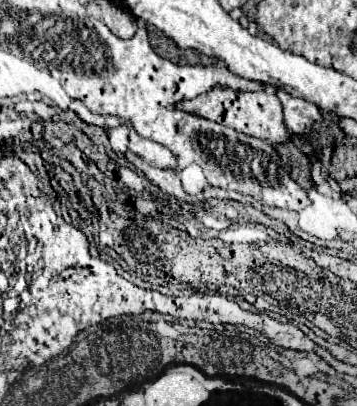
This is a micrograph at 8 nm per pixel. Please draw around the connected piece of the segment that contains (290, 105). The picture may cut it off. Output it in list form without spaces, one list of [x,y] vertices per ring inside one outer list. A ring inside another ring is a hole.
[[[273,89],[273,91],[281,99],[285,125],[289,127],[291,133],[309,133],[309,129],[315,121],[323,121],[321,111],[313,103],[309,103],[305,99],[295,99],[281,89]]]

